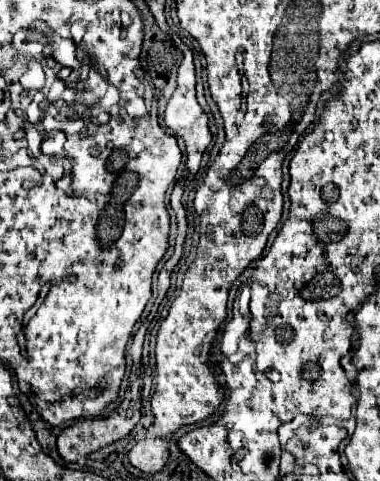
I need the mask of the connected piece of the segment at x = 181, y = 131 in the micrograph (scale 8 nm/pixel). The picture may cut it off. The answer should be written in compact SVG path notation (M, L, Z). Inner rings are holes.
M179 70L179 76L177 76L177 90L173 92L169 104L167 104L167 110L165 110L165 126L181 136L185 140L185 148L187 148L187 170L191 177L195 176L199 171L199 164L201 164L201 156L205 152L205 148L211 144L213 136L211 136L211 130L209 130L209 118L207 114L203 112L203 108L199 106L196 98L196 75L195 70Z

